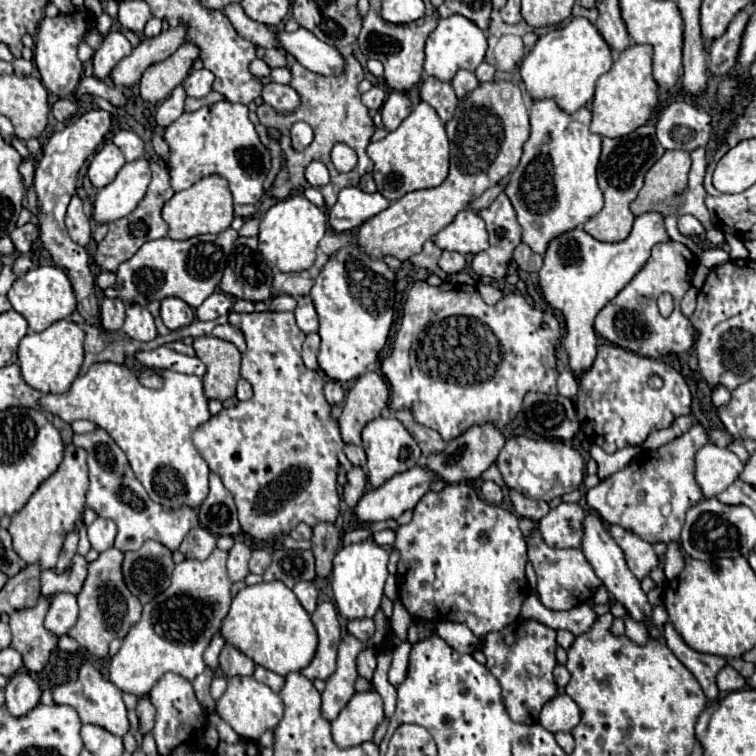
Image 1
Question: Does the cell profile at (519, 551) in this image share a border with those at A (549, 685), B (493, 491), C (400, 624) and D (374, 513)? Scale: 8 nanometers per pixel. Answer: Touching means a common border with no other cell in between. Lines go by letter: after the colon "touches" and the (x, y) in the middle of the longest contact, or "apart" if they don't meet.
A: touches (500, 629)
B: touches (488, 501)
C: touches (404, 606)
D: touches (419, 498)

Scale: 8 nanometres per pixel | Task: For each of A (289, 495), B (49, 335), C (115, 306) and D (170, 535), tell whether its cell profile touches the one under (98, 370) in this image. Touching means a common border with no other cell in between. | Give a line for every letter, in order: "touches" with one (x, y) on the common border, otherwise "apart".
A: touches (195, 445)
B: touches (62, 391)
C: apart
D: touches (137, 478)

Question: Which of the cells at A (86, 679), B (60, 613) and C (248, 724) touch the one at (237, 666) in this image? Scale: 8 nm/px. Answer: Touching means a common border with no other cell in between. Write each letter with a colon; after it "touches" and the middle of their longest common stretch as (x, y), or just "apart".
A: apart
B: apart
C: touches (239, 675)

